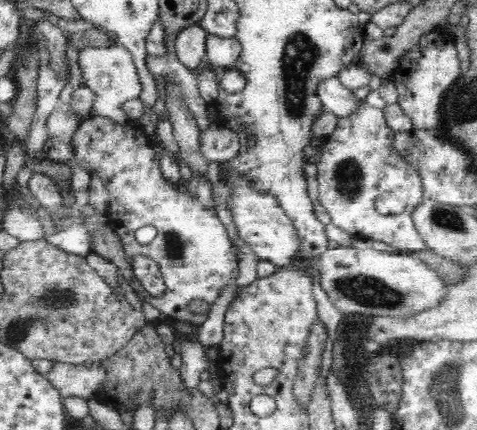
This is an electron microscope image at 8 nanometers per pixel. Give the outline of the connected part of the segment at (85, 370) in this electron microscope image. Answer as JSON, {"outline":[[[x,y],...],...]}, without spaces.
{"outline":[[[56,361],[47,378],[62,397],[76,396],[88,400],[105,380],[105,371],[99,363],[86,367],[84,363],[69,364]]]}

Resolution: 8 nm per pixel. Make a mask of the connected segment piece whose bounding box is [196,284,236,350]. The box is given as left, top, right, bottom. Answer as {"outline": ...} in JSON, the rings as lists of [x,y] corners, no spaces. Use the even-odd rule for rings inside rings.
{"outline":[[[236,284],[222,291],[218,302],[208,311],[208,320],[196,328],[196,336],[202,345],[219,350],[224,338],[225,315],[236,296],[235,287]]]}

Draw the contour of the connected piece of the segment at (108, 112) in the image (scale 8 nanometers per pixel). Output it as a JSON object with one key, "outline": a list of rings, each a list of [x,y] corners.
{"outline":[[[112,44],[108,48],[90,46],[79,52],[78,63],[83,72],[86,86],[95,92],[94,106],[89,114],[105,116],[119,123],[126,122],[128,116],[122,111],[122,104],[138,98],[143,89],[133,54],[118,44]]]}

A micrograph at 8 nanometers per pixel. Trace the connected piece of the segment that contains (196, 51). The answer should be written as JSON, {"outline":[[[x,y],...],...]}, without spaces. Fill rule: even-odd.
{"outline":[[[196,23],[183,28],[175,36],[175,49],[178,60],[190,71],[197,72],[198,66],[204,60],[204,54],[207,54],[205,49],[207,35],[206,31]]]}

